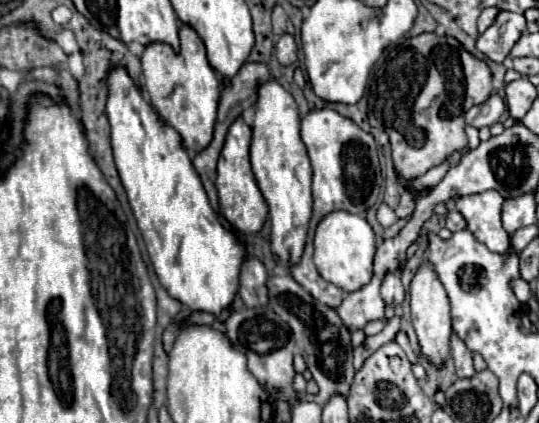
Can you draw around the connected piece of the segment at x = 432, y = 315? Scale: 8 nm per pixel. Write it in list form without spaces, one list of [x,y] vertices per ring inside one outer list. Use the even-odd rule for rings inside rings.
[[[423,262],[417,270],[415,276],[411,280],[411,290],[409,290],[409,298],[411,298],[411,320],[419,338],[419,346],[421,352],[435,364],[443,364],[449,356],[449,336],[451,336],[451,316],[449,316],[449,298],[447,292],[437,276],[437,272],[433,270],[431,262]]]

